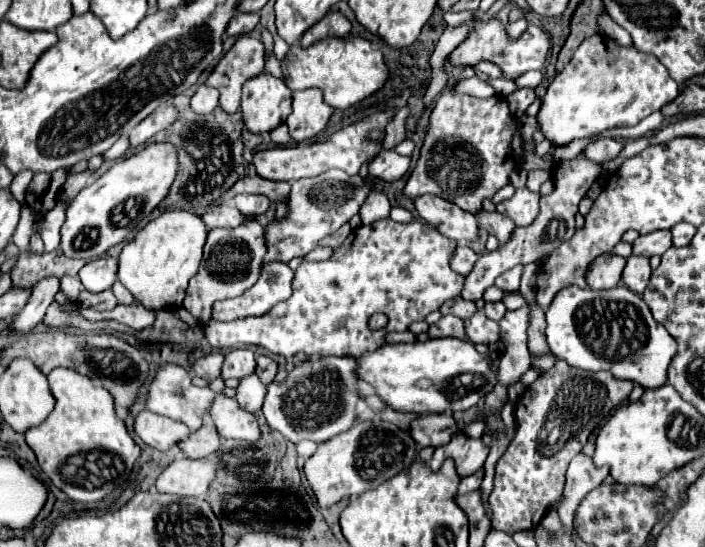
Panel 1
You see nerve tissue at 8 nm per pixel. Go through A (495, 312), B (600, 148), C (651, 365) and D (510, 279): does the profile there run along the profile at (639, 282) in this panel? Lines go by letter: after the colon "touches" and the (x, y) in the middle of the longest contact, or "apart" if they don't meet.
A: apart
B: apart
C: touches (630, 289)
D: apart

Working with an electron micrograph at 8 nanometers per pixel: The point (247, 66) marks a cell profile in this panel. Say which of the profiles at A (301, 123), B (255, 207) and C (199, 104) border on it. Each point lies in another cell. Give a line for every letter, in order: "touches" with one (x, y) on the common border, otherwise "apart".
A: apart
B: apart
C: touches (216, 90)

